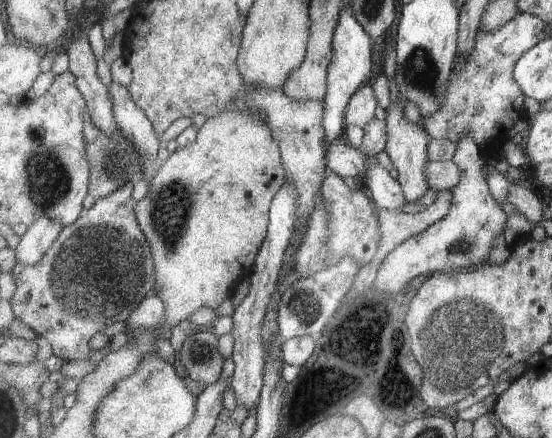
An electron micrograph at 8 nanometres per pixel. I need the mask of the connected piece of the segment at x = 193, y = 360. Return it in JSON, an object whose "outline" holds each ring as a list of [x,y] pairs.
{"outline":[[[211,330],[196,332],[185,340],[181,348],[181,358],[188,380],[196,380],[208,387],[221,378],[225,358],[221,356],[217,342],[219,337]]]}

